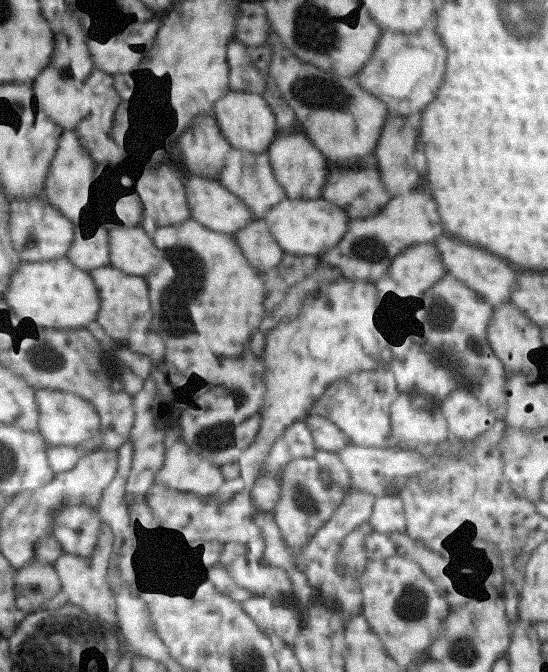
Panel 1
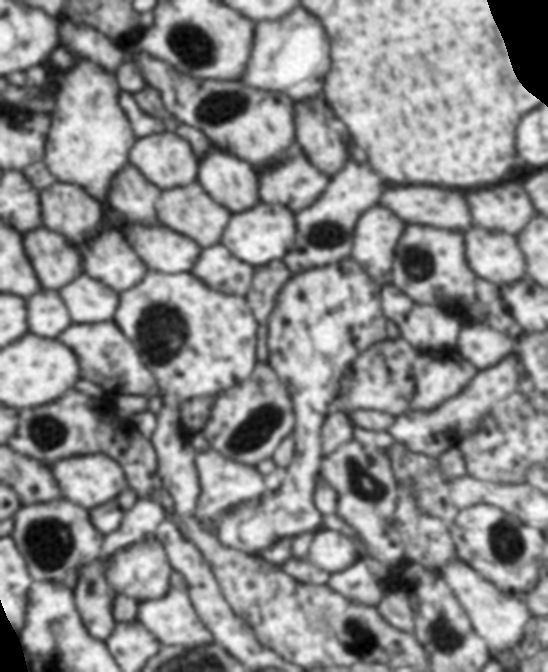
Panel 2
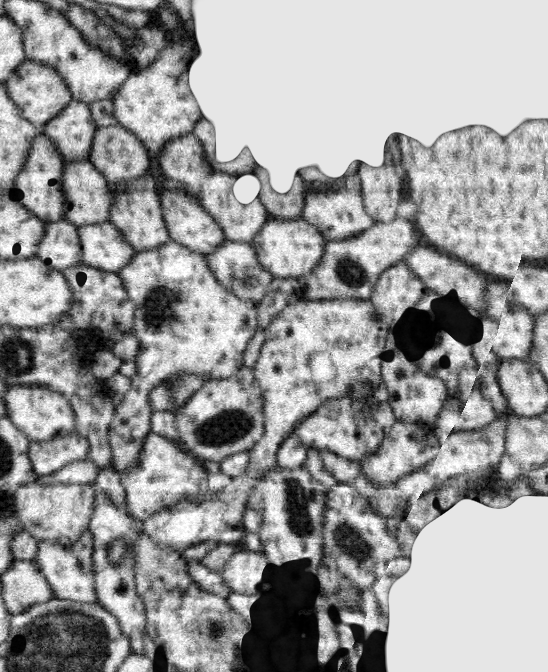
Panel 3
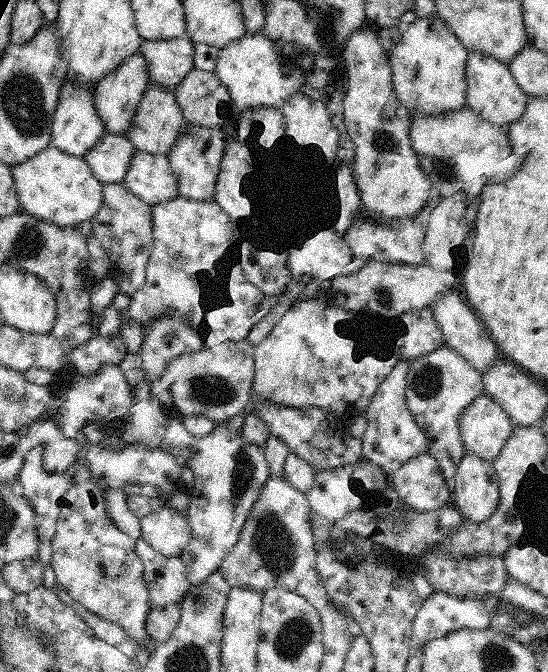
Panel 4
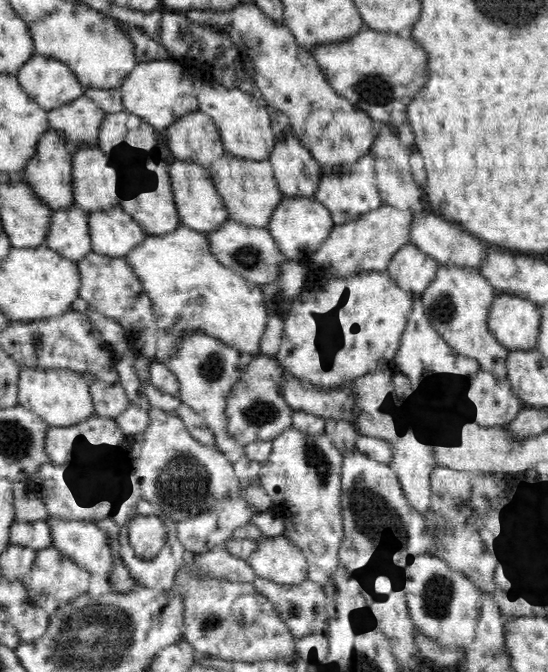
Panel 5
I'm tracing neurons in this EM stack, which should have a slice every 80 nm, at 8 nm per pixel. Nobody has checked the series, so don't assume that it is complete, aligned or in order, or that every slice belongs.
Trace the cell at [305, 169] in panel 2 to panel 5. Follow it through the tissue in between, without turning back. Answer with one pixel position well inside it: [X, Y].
[349, 196]

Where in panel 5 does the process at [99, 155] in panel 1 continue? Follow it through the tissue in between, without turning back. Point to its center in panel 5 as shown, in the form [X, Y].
[79, 123]

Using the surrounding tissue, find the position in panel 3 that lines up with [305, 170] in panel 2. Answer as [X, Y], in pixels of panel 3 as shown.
[359, 203]

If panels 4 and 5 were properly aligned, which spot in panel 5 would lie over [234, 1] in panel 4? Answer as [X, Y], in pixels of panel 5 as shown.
[116, 37]

